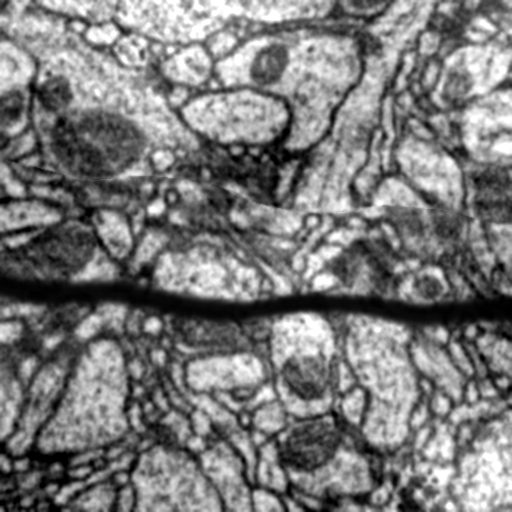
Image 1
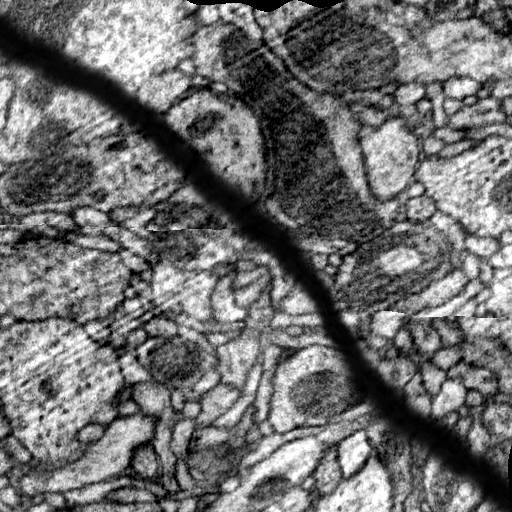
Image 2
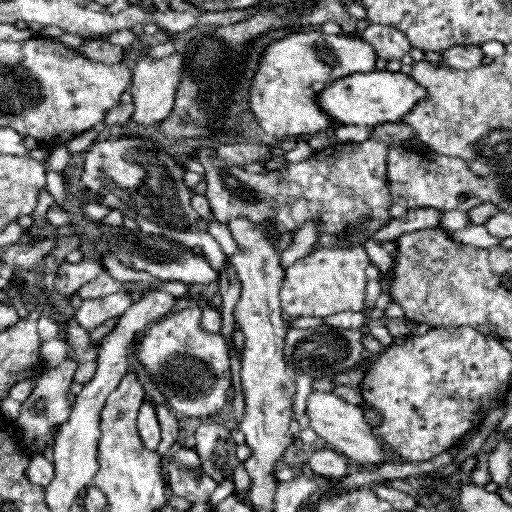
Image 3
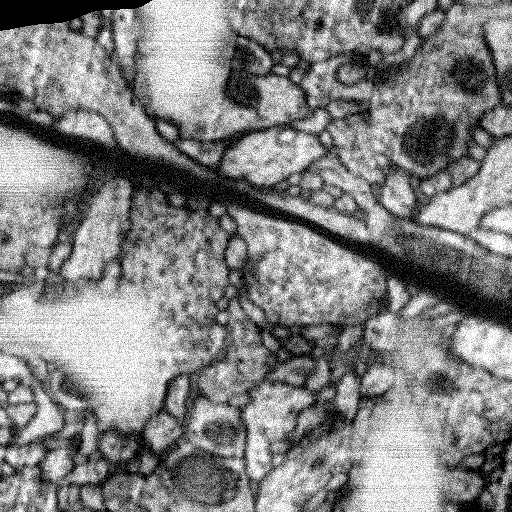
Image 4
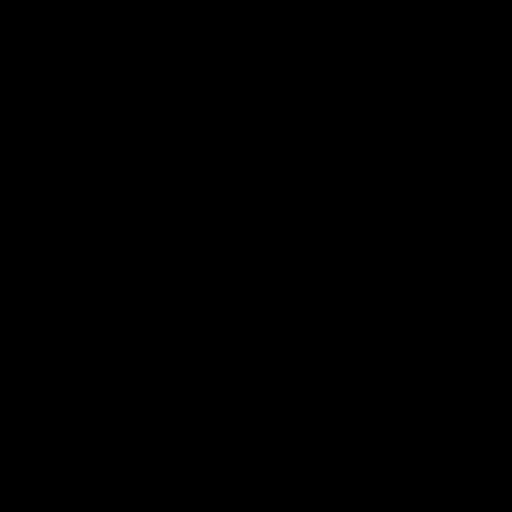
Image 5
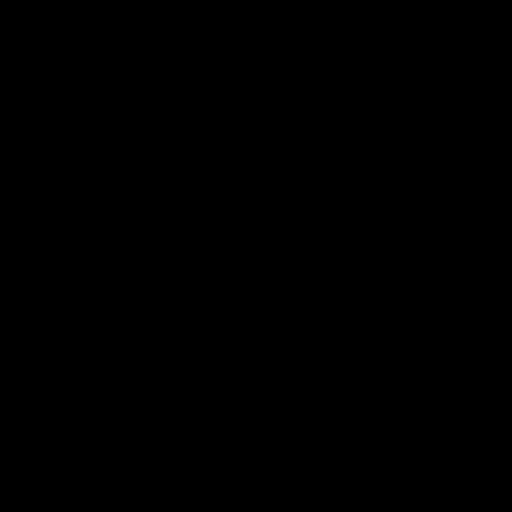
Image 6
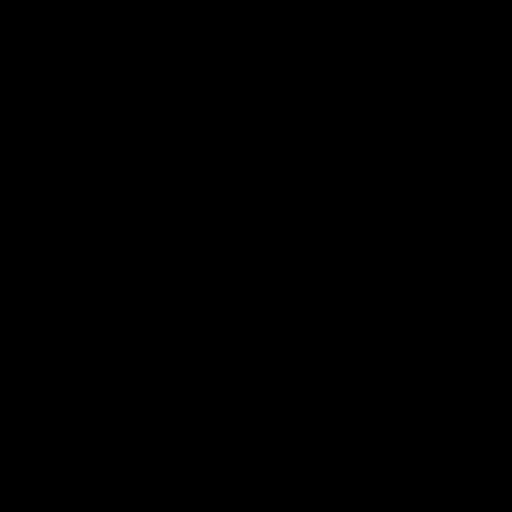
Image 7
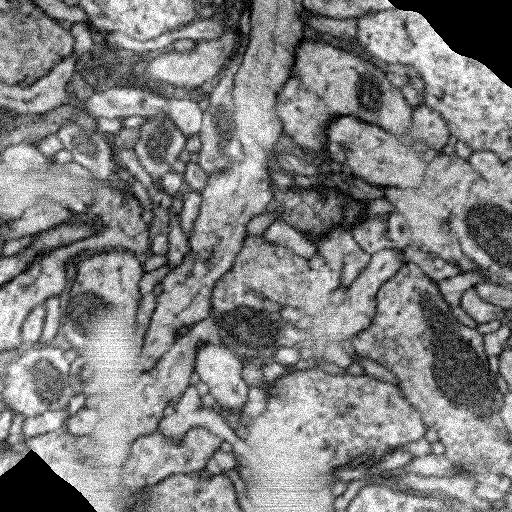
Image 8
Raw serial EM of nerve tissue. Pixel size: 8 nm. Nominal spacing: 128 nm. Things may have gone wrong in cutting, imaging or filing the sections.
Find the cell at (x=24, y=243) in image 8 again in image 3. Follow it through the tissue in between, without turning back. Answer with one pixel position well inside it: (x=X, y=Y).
(x=107, y=327)

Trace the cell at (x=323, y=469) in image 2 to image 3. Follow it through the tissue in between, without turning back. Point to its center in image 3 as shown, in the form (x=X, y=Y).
(x=169, y=424)

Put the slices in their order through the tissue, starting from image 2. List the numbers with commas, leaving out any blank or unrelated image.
2, 3, 8, 1, 4

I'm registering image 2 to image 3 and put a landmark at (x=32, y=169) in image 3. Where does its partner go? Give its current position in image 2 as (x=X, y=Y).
(x=499, y=268)

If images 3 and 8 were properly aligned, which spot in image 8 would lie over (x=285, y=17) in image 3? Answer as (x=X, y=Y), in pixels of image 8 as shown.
(x=357, y=46)

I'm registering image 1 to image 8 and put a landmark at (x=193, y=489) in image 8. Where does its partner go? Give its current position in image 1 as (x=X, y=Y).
(x=139, y=502)

